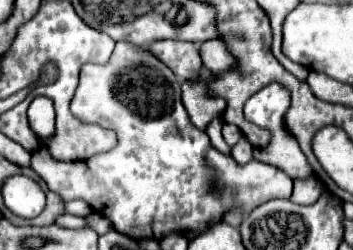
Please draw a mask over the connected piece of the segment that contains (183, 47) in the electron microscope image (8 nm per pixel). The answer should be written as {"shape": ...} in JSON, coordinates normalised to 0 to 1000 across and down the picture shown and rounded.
{"shape":[[[442,160],[414,184],[414,200],[470,256],[510,320],[555,320],[572,272],[572,232],[550,176],[499,160]]]}

